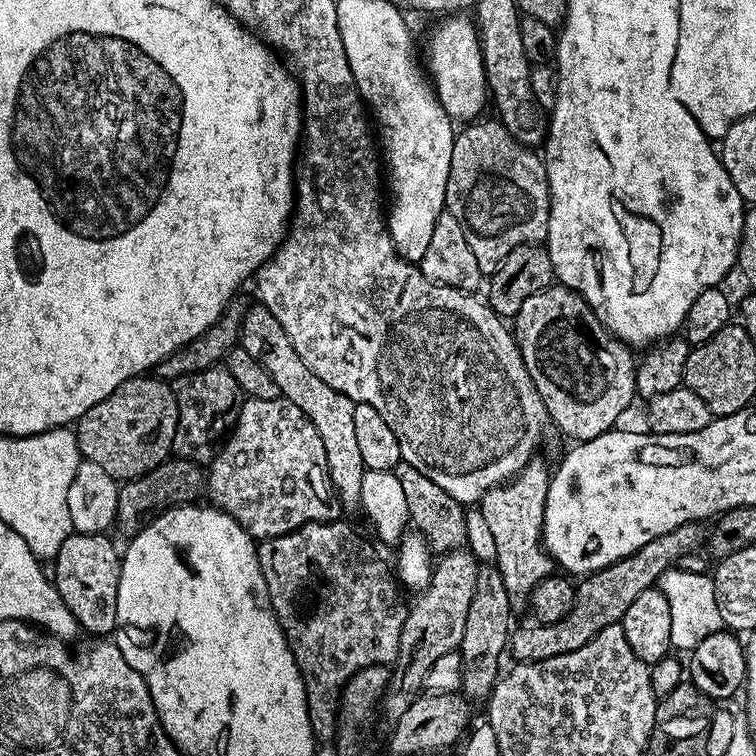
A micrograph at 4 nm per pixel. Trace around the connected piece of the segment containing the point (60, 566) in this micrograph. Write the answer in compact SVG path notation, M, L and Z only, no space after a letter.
M72 533L67 540L62 542L59 552L54 557L53 583L59 590L59 596L66 602L67 609L75 617L77 625L88 632L93 632L96 638L108 638L116 631L118 582L121 578L121 553L115 548L105 533L98 535L82 535Z

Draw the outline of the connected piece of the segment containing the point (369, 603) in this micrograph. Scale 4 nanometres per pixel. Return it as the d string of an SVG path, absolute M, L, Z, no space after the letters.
M339 519L329 520L326 524L304 524L292 532L259 541L256 549L276 620L302 674L310 730L320 742L335 741L338 735L340 694L350 677L366 666L395 664L402 626L409 609L400 597L402 588L389 561L387 564L370 541L363 540L350 525L344 523L343 519Z

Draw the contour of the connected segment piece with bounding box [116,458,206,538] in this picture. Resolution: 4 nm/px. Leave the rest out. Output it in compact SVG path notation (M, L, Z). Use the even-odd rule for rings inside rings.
M169 458L163 460L154 470L142 474L133 480L125 480L120 484L118 494L118 510L116 524L125 532L125 537L138 535L154 517L168 508L177 508L180 504L194 504L206 492L206 472L193 460Z

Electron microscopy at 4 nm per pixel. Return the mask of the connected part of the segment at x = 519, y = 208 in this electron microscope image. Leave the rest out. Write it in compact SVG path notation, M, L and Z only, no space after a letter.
M491 119L469 123L456 132L444 199L445 209L462 222L462 234L466 234L466 242L470 242L470 250L474 250L474 258L478 258L478 266L484 274L491 273L510 250L548 239L548 175L541 153L518 142L499 119Z

